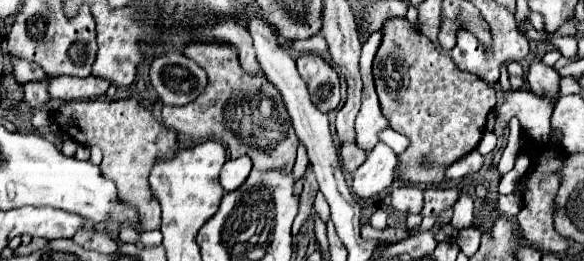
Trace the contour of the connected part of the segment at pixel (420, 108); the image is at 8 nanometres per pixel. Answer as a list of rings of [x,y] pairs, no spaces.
[[[392,17],[380,29],[382,33],[382,89],[376,89],[382,113],[388,117],[390,127],[398,133],[404,133],[410,139],[408,149],[400,155],[402,169],[398,169],[398,177],[408,183],[440,183],[444,181],[444,169],[460,159],[462,155],[470,153],[482,133],[486,123],[486,113],[496,105],[496,91],[494,87],[486,85],[474,73],[462,73],[446,57],[440,53],[434,43],[424,37],[416,27],[412,27],[404,17]]]

